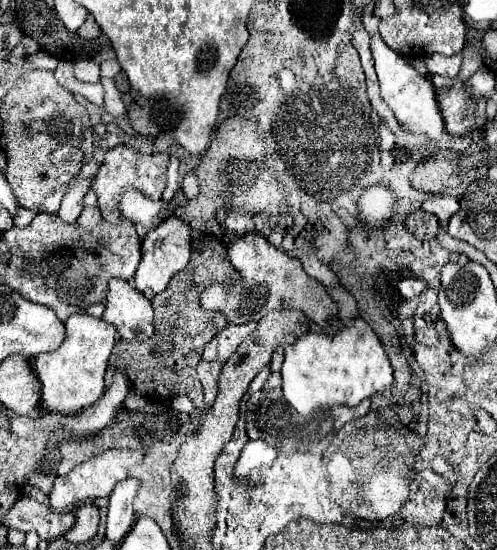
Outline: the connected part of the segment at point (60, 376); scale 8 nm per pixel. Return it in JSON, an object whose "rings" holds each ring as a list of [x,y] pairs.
{"rings":[[[76,313],[68,317],[64,325],[66,325],[64,343],[52,353],[40,353],[34,359],[34,371],[42,383],[42,405],[48,411],[70,415],[78,413],[84,407],[94,405],[102,397],[104,371],[116,341],[116,327],[88,313]]]}

